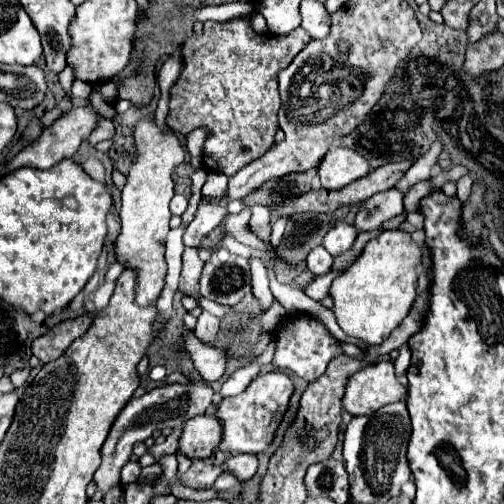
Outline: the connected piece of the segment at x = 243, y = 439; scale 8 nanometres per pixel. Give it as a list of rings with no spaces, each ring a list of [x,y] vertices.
[[[261,372],[251,380],[245,392],[241,392],[239,396],[223,398],[215,406],[215,418],[219,418],[223,426],[223,438],[219,450],[229,454],[263,452],[275,436],[275,430],[289,406],[291,394],[293,394],[293,382],[283,372]]]

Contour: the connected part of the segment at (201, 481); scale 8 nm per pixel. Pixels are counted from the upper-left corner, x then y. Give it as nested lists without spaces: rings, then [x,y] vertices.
[[[195,460],[193,466],[183,474],[181,484],[191,486],[191,488],[211,486],[221,472],[223,472],[223,470],[221,470],[219,466],[213,466],[213,464],[209,464],[209,462],[205,462],[205,460]]]

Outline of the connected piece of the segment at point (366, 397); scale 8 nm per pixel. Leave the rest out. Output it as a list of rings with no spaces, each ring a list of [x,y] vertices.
[[[379,362],[355,372],[343,396],[343,406],[351,416],[371,416],[381,406],[405,400],[407,388],[397,380],[391,362]]]

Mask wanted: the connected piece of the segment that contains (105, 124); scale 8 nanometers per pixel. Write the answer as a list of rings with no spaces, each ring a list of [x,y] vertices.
[[[101,120],[101,124],[97,126],[97,130],[89,136],[89,144],[95,146],[97,142],[109,140],[109,138],[113,138],[113,136],[115,136],[115,126],[113,126],[113,122],[111,122],[111,120]]]

